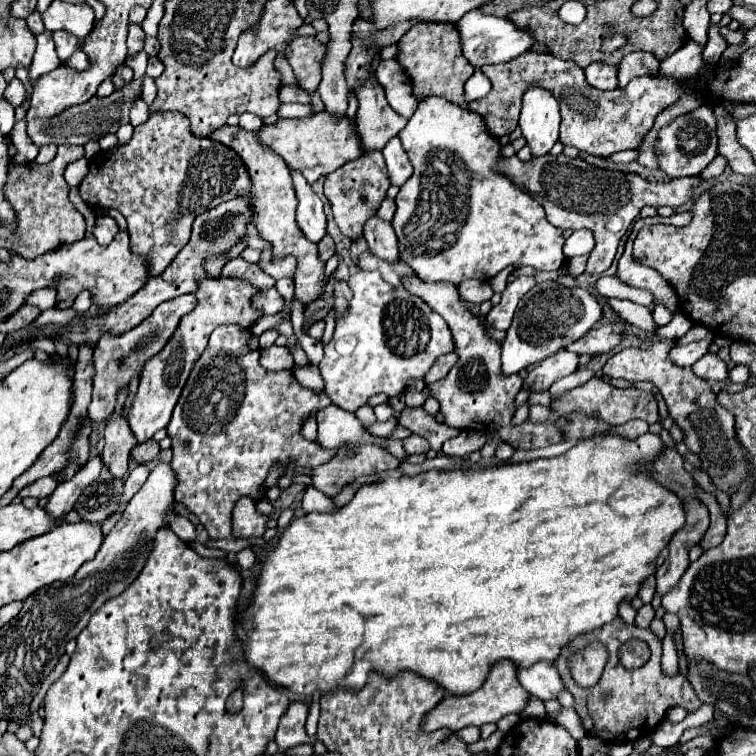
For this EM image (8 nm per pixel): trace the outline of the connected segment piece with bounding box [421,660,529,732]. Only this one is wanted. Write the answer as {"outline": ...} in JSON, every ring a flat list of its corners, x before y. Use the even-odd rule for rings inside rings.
{"outline":[[509,660,495,662,495,666,491,666,487,674,485,684,477,692,465,696,445,696,443,702,439,702,439,706,435,706,423,716,421,728,423,732,435,732,439,728,449,728,457,732,465,726,483,726,487,722,497,722,507,714,519,714,525,708,527,700,529,694,523,690,523,686,517,680,517,668,511,666]]}

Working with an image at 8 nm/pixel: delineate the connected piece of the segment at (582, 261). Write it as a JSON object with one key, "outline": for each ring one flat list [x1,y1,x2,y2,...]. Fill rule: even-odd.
{"outline":[[575,256,569,260,569,274,571,276,579,276,581,272,584,272,587,264,587,256]]}

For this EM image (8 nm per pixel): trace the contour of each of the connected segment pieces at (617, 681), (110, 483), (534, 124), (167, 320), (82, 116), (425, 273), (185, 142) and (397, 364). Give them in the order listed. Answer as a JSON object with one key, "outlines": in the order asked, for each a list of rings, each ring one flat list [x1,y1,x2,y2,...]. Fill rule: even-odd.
{"outlines":[[[617,616,613,622,589,632,589,634,581,634,577,638,579,644,591,642,591,640,601,640,607,650,609,650,609,662,603,670,601,680,593,686,593,688,579,688,569,674,569,666,567,660,571,656,571,652,575,650,575,644,567,644,559,658,553,662,553,666,557,668,559,676,563,678,563,686,565,690,569,690,575,698,575,710,581,718,581,724,585,728,585,732,589,736,597,736,601,740,607,740,609,744,617,744,617,742,633,742,641,736,651,734,659,722,665,718,665,712,673,706,683,706,685,710,693,712,701,706,699,698,695,696,695,690,691,688,691,684,687,682,687,678,683,674,675,674,675,676,667,676,661,668,661,640,651,632,651,628,639,628,635,624,625,624,621,620,621,616],[631,638,639,638,645,640,651,648,651,660,647,662,645,668,641,670,625,670,623,666,619,666,619,646]],[[103,466,101,476,91,486,87,486,83,494,79,494,75,510,85,522,103,522,113,512,123,510,121,494,123,494,123,480,111,478,107,466]],[[535,86,525,92,519,128,533,158,551,152,553,144,559,140,559,122,559,102,549,90]],[[193,294,177,296,175,300,163,302,157,310,153,310,153,314,149,318,145,318,133,330,129,330,129,332,125,332,121,336,113,336,113,334,103,334,101,336,99,344,93,350,95,378,93,378,93,400,89,404,89,418,93,422,107,422,107,418,113,414,119,388,127,386,129,384,129,378,133,374,139,374,143,370,143,364,153,354,157,354,159,350,163,350,163,346,167,344,167,340,175,332,181,316,185,316,187,312,191,312,193,306,195,306,195,302,197,300,195,300]],[[143,50,126,59,125,64,134,72,133,82,125,84,125,88,121,88,121,90,115,90,111,96,107,96,107,98,93,96,89,102,75,106,75,108,67,108,57,116,33,118,31,122,27,122,27,134,33,140,33,144,39,148,47,146,47,144,85,144,89,140,99,140,105,134,115,134,119,130,119,126,129,124,129,108,131,108,133,100,139,98,139,94,141,94,141,76,145,74,147,60,149,60,149,56]],[[431,96,419,102,417,112,403,132,399,132,399,140,415,172,395,198,397,212,391,226,399,238,399,258,409,264,421,280,459,284,469,278,489,280,505,266,533,266,537,271,547,272,561,268,565,262,563,232,547,222,543,206,513,186,511,180,493,172,501,156,501,146,497,138,487,134,479,114]],[[157,112,151,114,147,122,135,128,129,144,115,146,113,150,99,152,89,162,89,174,79,186,81,198,101,208,115,208,121,212,129,224,131,252,139,254,149,264,149,276,159,276,165,272,169,262,181,252,189,242,193,220,213,206,219,206,237,196,245,196,251,190,251,178,241,162,241,158,227,146,211,138,197,138,191,134,189,120,179,112]],[[359,270,349,278,349,286,353,290,349,310,341,314,333,338,323,346,325,356,319,362,319,370,325,380,325,392,333,400,333,404,341,406,347,412,355,412,359,406,367,404,373,394,383,392,391,398,405,390,405,382,409,378,423,378,439,356,453,352,453,336,447,322,421,298,409,294,403,286,395,288,387,284,375,270]]]}

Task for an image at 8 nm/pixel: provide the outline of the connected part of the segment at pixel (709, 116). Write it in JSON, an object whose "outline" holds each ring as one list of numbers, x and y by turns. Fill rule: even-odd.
{"outline":[[701,106,689,114,675,118,671,124,663,126,659,130,653,150,657,154,659,170,669,178,681,178,681,176,701,174,707,168,707,164,717,156,717,144,719,138,717,138,717,120,713,108]]}

